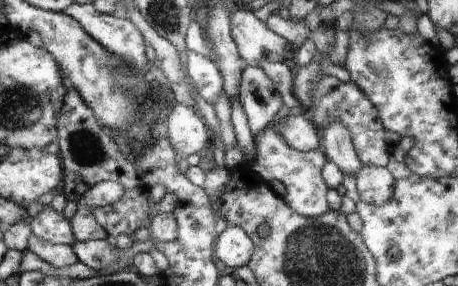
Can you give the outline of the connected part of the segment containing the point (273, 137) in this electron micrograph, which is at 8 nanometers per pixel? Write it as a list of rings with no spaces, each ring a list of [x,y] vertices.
[[[280,112],[261,133],[254,136],[257,157],[250,167],[262,178],[275,178],[281,181],[285,185],[284,201],[289,205],[289,209],[293,209],[295,213],[303,217],[309,217],[310,220],[313,217],[325,215],[330,210],[327,198],[325,198],[329,188],[323,181],[322,175],[322,169],[328,162],[324,153],[319,149],[297,151],[285,143],[285,139],[275,129],[275,125],[283,119],[283,114],[284,112]]]

